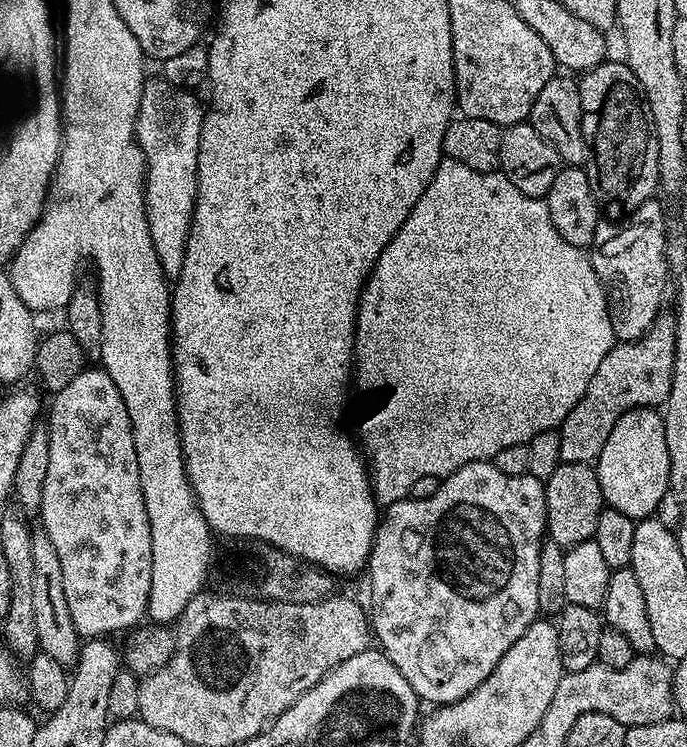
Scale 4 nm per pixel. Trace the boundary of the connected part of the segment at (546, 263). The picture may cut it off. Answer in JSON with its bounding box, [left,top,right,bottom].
[354,159,616,506]

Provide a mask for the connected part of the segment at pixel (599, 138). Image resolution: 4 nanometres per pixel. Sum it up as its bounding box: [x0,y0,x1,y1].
[578,58,658,218]

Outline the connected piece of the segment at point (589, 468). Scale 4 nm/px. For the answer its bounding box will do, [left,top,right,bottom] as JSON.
[544,463,605,549]

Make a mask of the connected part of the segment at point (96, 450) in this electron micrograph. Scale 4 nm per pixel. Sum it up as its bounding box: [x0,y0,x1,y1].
[38,367,152,638]

